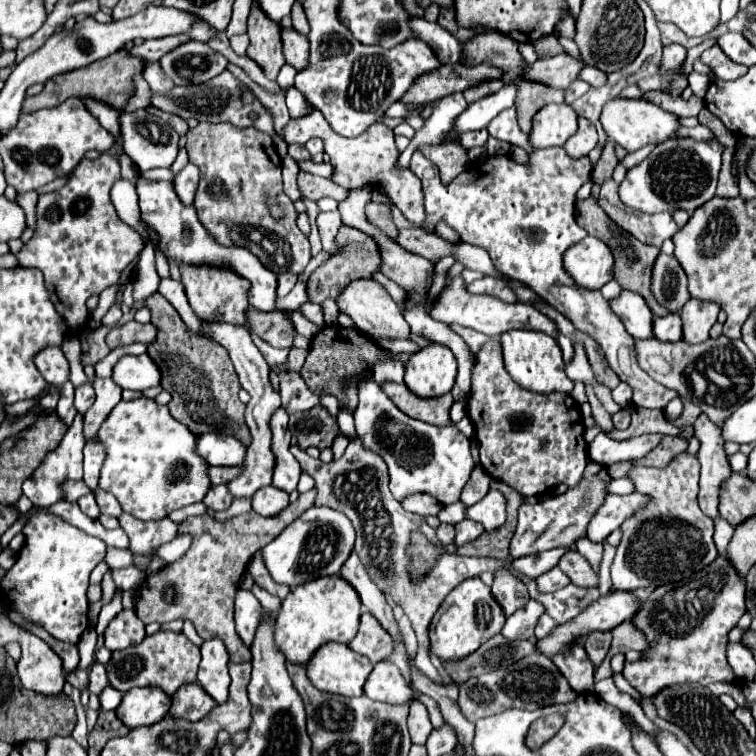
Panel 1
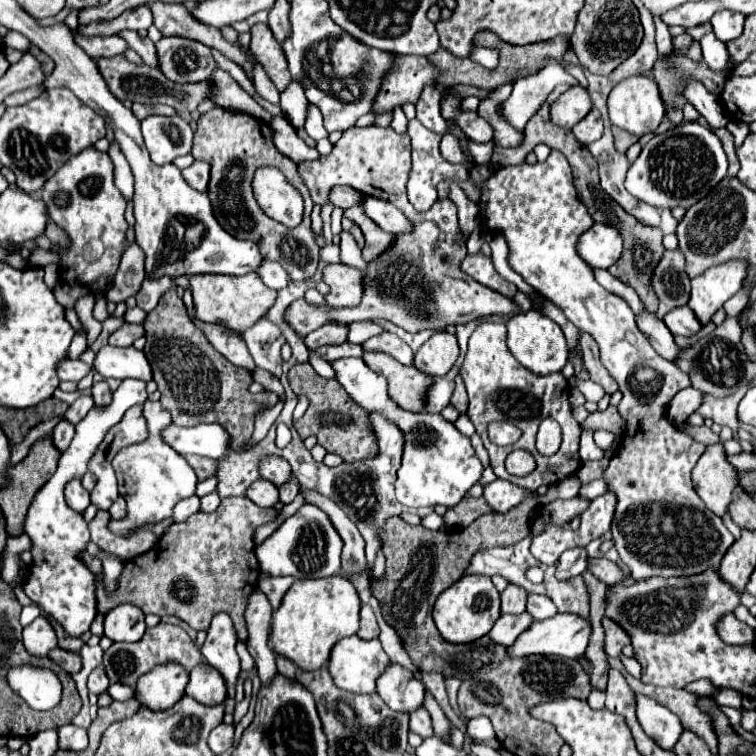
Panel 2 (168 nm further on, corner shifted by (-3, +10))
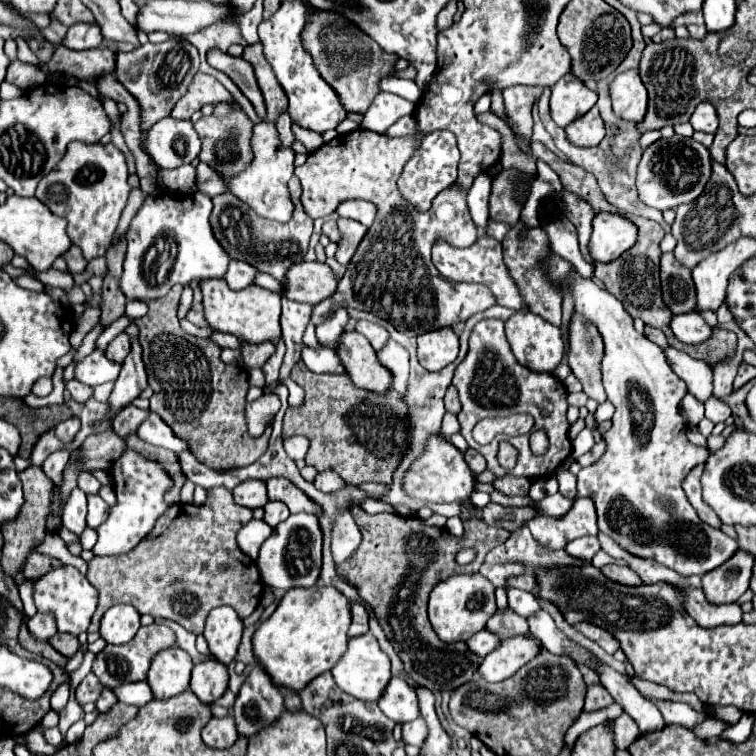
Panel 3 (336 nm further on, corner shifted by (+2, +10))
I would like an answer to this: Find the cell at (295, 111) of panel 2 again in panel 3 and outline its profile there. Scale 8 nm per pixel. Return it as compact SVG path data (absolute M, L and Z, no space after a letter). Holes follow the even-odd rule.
M292 122L292 132L294 132L296 140L300 140L306 146L308 152L314 152L324 144L324 140L322 140L322 136L318 132L314 132L310 128L304 128L304 126L296 124L296 122Z

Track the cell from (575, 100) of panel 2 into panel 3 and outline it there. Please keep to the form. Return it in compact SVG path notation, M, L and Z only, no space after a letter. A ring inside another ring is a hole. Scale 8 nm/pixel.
M566 74L552 86L550 116L560 128L566 128L572 120L586 114L596 100L598 96L594 90L588 90L574 74Z

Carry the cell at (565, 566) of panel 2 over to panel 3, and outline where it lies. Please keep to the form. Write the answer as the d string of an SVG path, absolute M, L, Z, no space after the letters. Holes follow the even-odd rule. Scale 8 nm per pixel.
M584 536L584 538L578 538L578 540L572 540L566 544L564 548L572 558L578 558L578 560L592 560L592 556L600 550L600 544L598 544L598 538L596 536Z

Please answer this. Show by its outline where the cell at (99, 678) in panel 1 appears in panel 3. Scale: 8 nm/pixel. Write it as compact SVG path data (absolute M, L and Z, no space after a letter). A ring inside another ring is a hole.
M90 672L90 674L82 680L82 684L76 688L76 700L78 700L80 704L96 702L102 690L104 690L104 686L98 682L96 674L92 674L92 672Z

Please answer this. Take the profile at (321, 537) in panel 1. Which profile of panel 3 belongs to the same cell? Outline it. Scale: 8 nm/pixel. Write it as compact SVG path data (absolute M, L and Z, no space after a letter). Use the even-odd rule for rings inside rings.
M290 514L290 518L278 524L272 536L262 544L256 564L262 582L274 590L290 590L294 586L316 586L322 568L322 530L318 524L318 516Z

